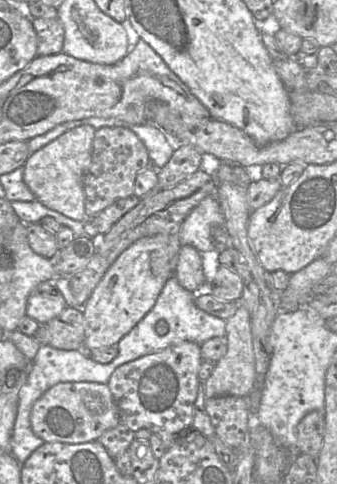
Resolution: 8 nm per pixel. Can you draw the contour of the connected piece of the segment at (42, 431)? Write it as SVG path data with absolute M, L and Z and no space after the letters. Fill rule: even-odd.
M62 382L49 388L33 405L32 431L44 442L80 444L97 441L108 429L120 423L118 407L107 384Z

